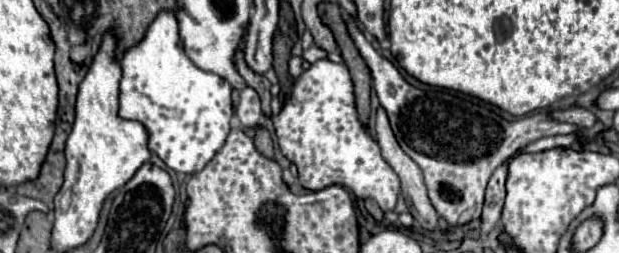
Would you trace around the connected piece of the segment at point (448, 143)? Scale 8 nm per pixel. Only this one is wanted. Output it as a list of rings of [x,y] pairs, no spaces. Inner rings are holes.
[[[344,16],[344,22],[354,46],[370,70],[374,90],[380,98],[380,104],[388,112],[400,148],[422,168],[428,198],[438,216],[442,216],[448,224],[460,226],[468,220],[480,218],[488,178],[520,148],[542,136],[578,132],[574,124],[554,122],[546,112],[530,114],[520,120],[504,120],[500,110],[490,104],[478,104],[482,102],[478,98],[444,88],[418,90],[402,78],[390,60],[372,48],[356,18]]]

